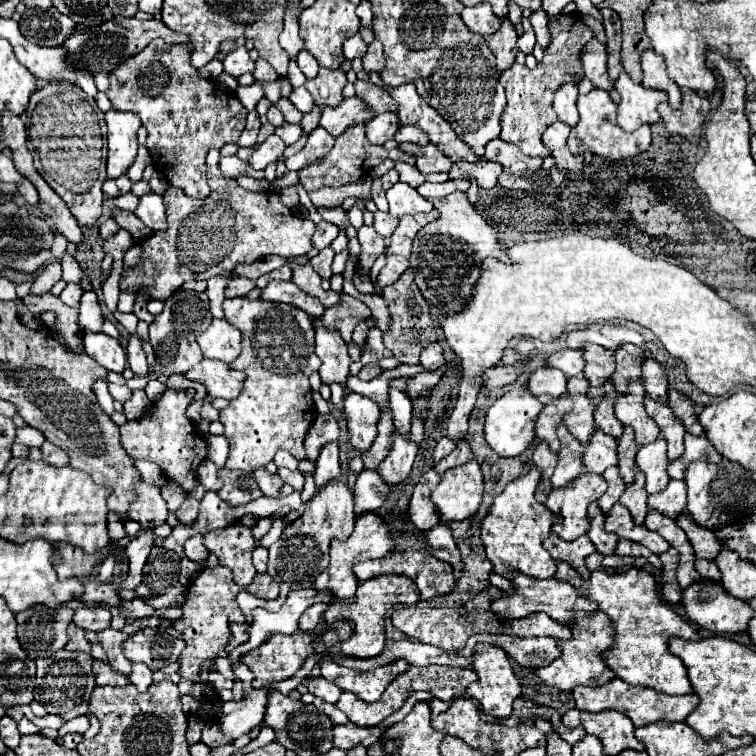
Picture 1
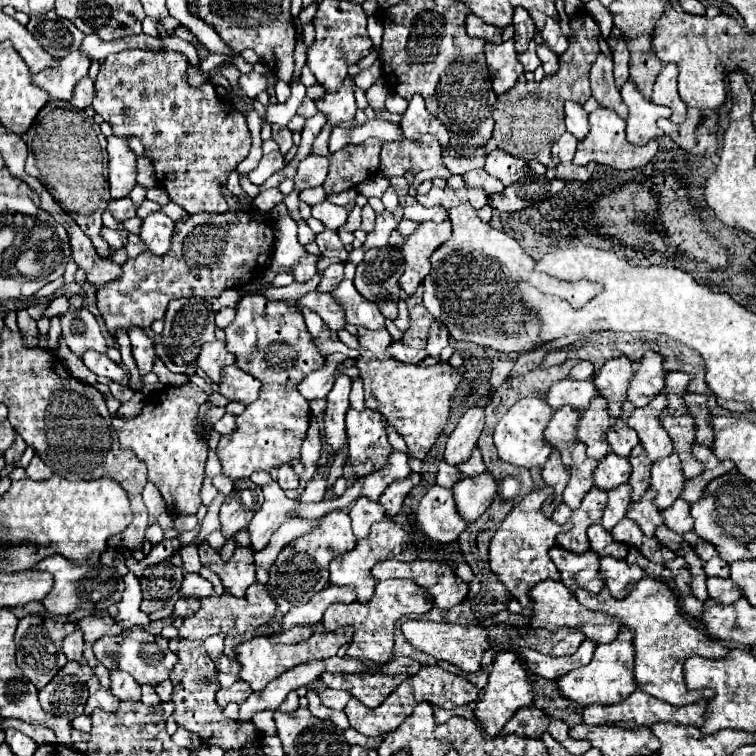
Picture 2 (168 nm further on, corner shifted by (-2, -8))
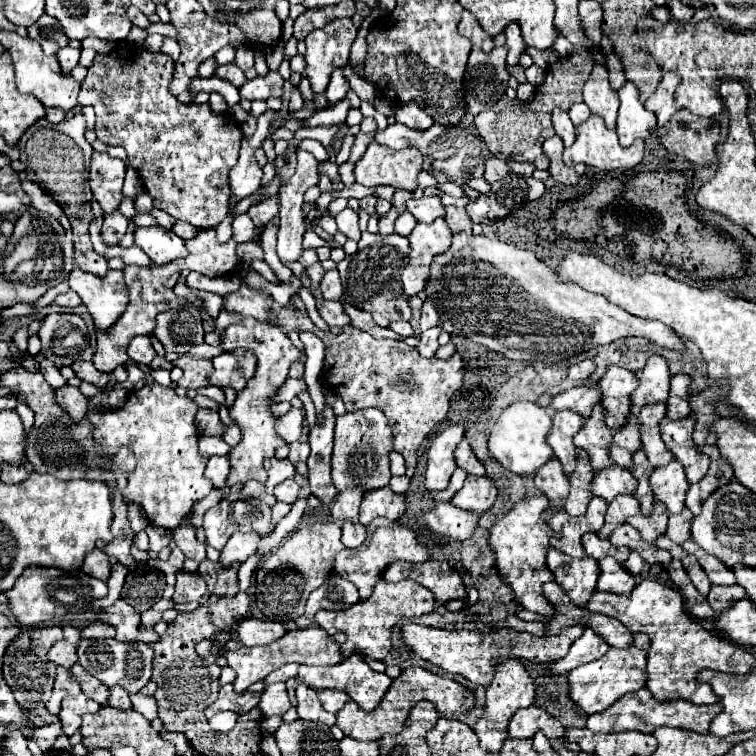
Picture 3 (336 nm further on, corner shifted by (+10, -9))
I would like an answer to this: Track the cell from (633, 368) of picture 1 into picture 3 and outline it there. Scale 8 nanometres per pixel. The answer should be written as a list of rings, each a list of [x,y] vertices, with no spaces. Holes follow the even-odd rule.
[[[650,356],[646,368],[640,374],[640,386],[632,394],[632,404],[646,406],[666,402],[670,392],[670,372],[662,356]]]

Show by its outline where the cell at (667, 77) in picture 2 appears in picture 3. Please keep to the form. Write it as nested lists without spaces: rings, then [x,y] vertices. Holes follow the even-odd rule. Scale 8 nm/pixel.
[[[664,72],[656,92],[644,102],[644,106],[656,114],[658,126],[664,126],[670,120],[670,116],[676,112],[674,90],[678,84],[680,84],[680,76],[676,72]]]

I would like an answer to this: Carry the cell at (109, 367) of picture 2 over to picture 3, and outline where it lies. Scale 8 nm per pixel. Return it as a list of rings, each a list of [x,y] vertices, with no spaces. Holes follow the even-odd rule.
[[[76,360],[76,364],[72,364],[72,370],[76,374],[76,378],[84,380],[84,382],[90,382],[92,386],[98,386],[98,388],[106,388],[108,382],[110,382],[110,376],[108,374],[100,374],[92,362],[84,362],[84,360]]]

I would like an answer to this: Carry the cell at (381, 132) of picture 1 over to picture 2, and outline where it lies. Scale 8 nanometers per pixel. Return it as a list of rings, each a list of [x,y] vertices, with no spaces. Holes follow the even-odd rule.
[[[426,135],[424,139],[418,141],[408,141],[408,139],[384,141],[380,159],[382,159],[380,165],[382,177],[394,177],[412,171],[414,187],[434,177],[442,177],[442,179],[452,177],[452,173],[442,163],[440,143],[432,139],[432,135]]]

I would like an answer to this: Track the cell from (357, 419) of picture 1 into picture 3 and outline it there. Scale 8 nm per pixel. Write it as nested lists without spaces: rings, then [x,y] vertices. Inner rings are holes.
[[[366,408],[338,416],[334,428],[334,452],[332,452],[332,480],[338,492],[364,486],[364,494],[368,494],[372,490],[388,486],[392,478],[388,466],[388,454],[392,450],[394,450],[392,430],[388,418],[380,410]]]

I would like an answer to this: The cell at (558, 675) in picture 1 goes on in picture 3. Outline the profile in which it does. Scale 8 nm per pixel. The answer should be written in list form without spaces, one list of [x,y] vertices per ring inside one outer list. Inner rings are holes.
[[[634,634],[632,648],[620,650],[610,648],[600,660],[588,662],[576,670],[570,672],[570,696],[572,700],[586,712],[586,714],[598,714],[610,708],[616,700],[620,700],[628,692],[636,692],[642,686],[646,686],[646,654],[650,648],[650,636]]]

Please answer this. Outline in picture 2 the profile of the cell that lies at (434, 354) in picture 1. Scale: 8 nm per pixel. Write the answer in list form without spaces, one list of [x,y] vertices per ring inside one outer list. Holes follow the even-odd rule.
[[[434,321],[432,331],[430,331],[430,335],[428,335],[426,353],[428,353],[430,357],[438,357],[440,351],[442,351],[446,345],[448,345],[448,329],[446,329],[442,323]]]

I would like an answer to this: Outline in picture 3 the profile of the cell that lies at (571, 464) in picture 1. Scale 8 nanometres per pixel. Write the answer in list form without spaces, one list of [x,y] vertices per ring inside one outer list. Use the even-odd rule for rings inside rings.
[[[582,450],[582,457],[578,456],[578,468],[576,472],[572,472],[570,478],[570,494],[566,498],[566,506],[564,510],[570,516],[584,516],[588,502],[592,500],[592,490],[590,490],[590,482],[596,476],[596,470],[590,466],[588,454]]]

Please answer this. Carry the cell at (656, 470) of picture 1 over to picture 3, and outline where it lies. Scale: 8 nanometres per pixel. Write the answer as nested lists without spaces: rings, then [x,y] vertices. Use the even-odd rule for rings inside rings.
[[[672,460],[664,468],[656,468],[650,476],[650,488],[654,498],[664,502],[672,514],[680,514],[684,508],[684,498],[690,488],[680,462]]]

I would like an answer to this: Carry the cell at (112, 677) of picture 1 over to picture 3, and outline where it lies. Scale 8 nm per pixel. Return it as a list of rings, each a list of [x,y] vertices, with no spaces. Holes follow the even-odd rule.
[[[80,694],[78,698],[64,698],[60,714],[58,714],[64,736],[72,736],[80,730],[82,714],[88,714],[88,712],[94,714],[98,710],[100,710],[100,704],[96,704],[94,700],[88,700],[84,694]]]

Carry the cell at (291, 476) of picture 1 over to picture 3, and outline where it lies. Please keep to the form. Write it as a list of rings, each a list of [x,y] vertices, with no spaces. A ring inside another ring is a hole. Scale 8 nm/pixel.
[[[268,458],[268,460],[264,460],[264,468],[268,472],[268,480],[266,480],[266,492],[268,494],[272,494],[276,484],[280,484],[288,478],[294,478],[294,474],[296,474],[296,470],[288,458],[284,458],[284,460]]]

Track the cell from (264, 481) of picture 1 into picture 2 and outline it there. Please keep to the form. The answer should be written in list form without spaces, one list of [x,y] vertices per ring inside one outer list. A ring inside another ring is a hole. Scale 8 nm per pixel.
[[[358,477],[358,479],[354,481],[354,485],[352,485],[342,497],[336,497],[336,499],[324,499],[324,501],[320,501],[320,503],[300,503],[300,501],[294,501],[294,499],[286,497],[284,489],[280,489],[278,483],[264,485],[264,487],[262,487],[262,493],[264,493],[264,505],[262,505],[262,509],[254,515],[254,519],[252,519],[250,525],[248,525],[252,549],[254,549],[254,551],[264,549],[264,547],[268,545],[272,533],[274,533],[284,521],[288,521],[288,519],[292,519],[292,517],[312,519],[312,521],[314,521],[314,519],[320,519],[322,515],[326,515],[328,511],[334,511],[334,509],[348,509],[348,507],[354,503],[354,499],[360,497],[360,491],[362,491],[362,487],[364,487],[364,479],[366,479],[366,477]]]

